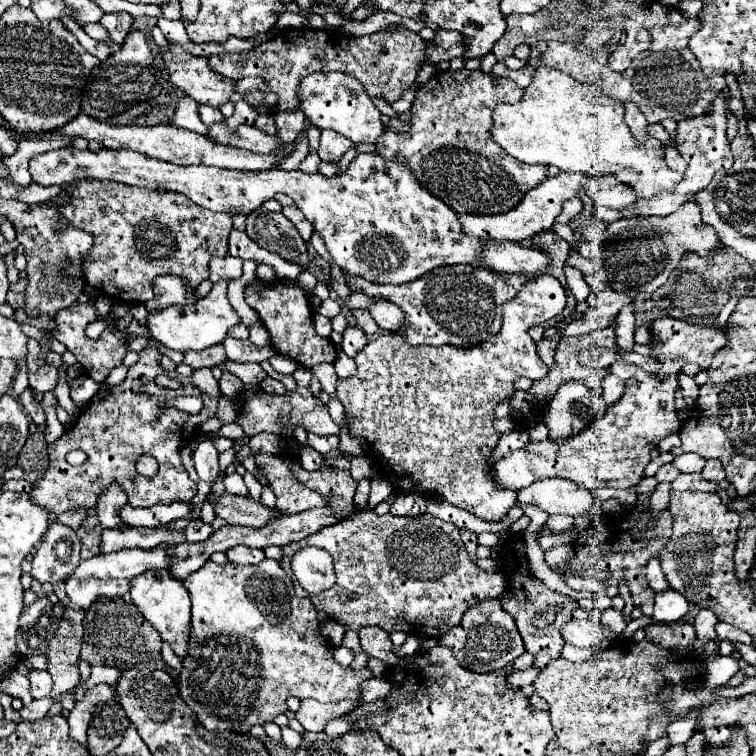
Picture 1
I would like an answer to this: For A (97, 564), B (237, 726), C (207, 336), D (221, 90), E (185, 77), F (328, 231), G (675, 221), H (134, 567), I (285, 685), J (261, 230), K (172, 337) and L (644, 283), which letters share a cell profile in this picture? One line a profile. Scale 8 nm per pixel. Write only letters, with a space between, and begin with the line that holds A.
A H
B I
C K
D E
F
G L
J

